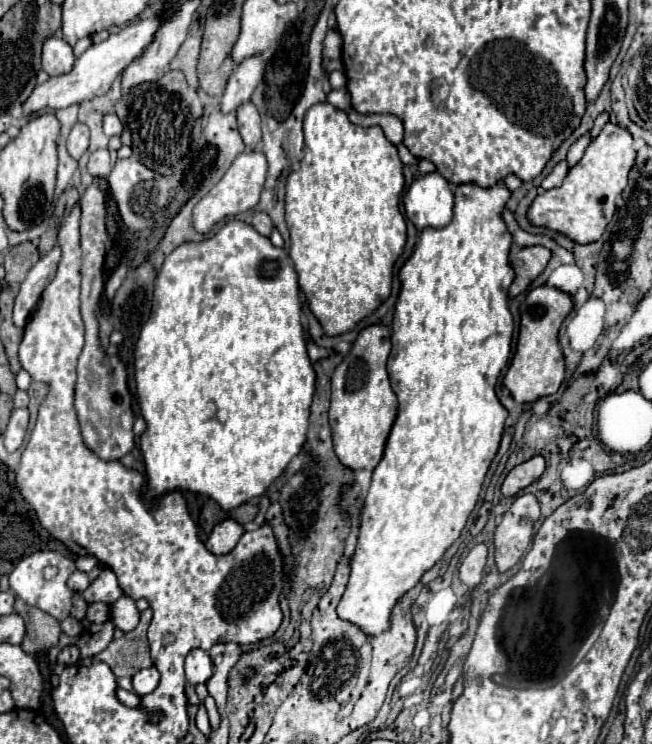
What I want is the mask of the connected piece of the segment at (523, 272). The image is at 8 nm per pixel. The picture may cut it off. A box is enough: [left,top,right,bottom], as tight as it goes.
[510,246,552,296]

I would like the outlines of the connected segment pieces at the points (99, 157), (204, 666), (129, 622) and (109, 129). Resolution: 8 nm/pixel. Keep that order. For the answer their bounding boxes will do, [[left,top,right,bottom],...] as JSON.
[[88,150,112,178],[186,650,212,686],[110,596,140,632],[102,114,122,136]]

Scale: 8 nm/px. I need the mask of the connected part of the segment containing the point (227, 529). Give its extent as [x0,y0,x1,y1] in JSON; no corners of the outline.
[206,518,244,554]

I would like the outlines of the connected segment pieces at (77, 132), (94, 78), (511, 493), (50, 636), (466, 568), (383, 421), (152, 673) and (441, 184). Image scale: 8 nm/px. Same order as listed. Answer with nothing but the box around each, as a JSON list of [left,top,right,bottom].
[[68,124,88,160],[22,16,160,116],[502,454,544,498],[14,598,62,652],[460,544,488,588],[330,324,396,470],[132,666,160,696],[404,172,454,230]]

